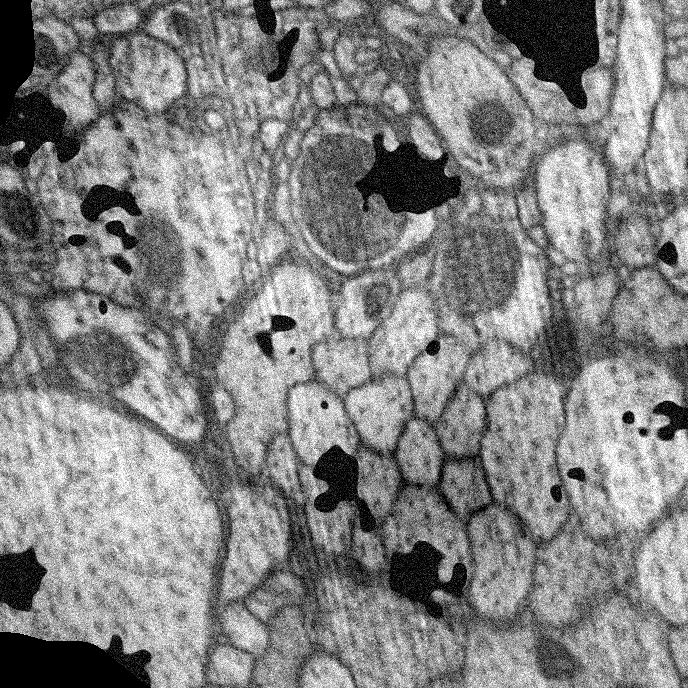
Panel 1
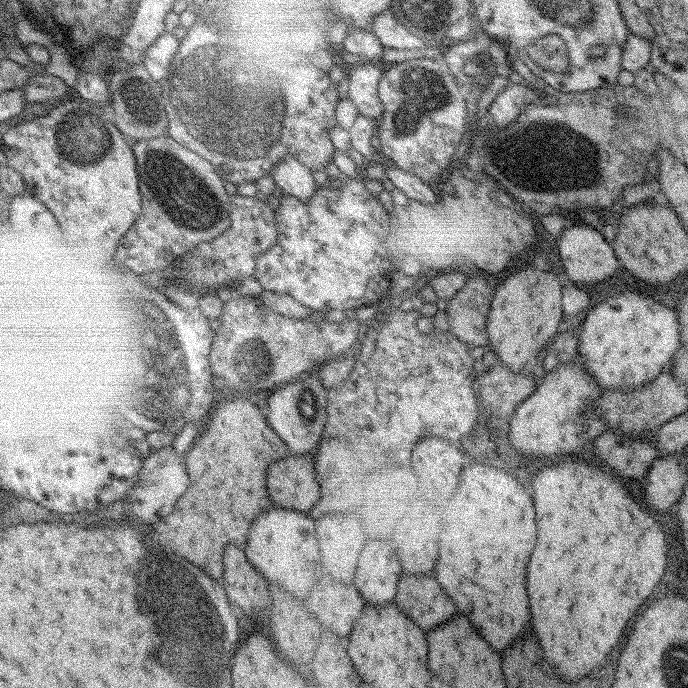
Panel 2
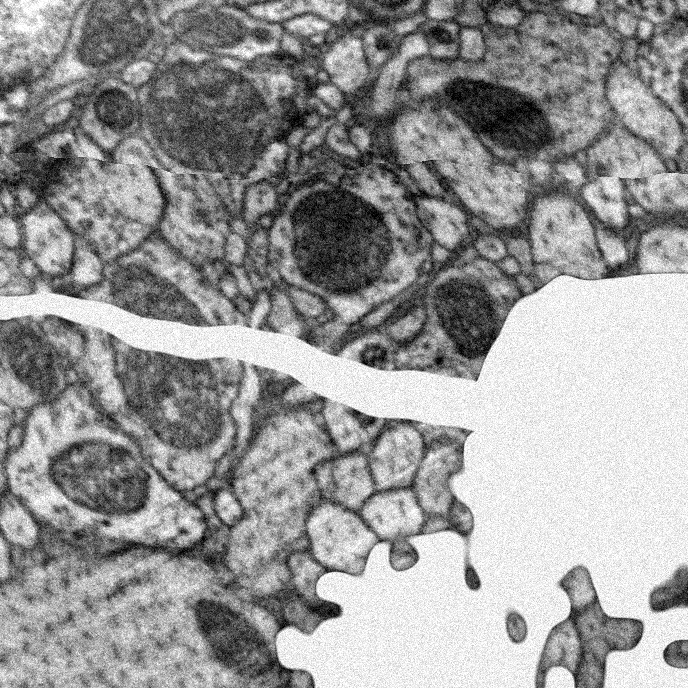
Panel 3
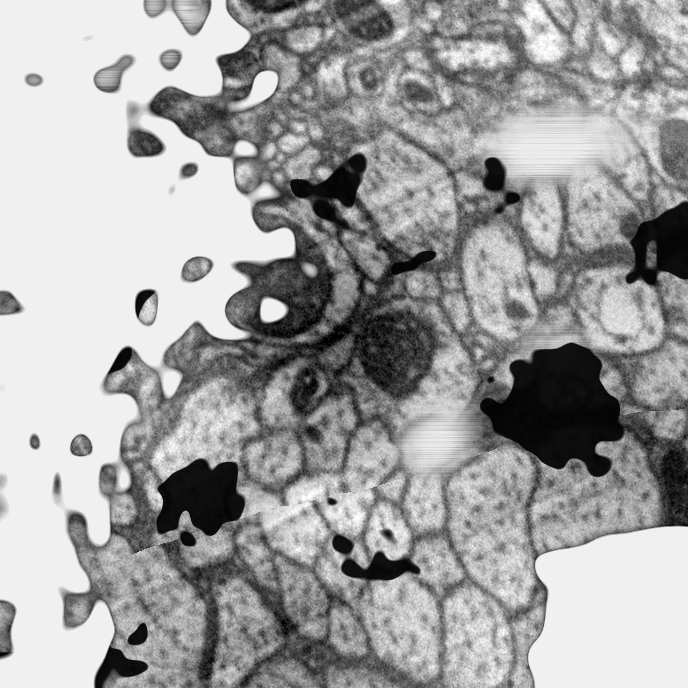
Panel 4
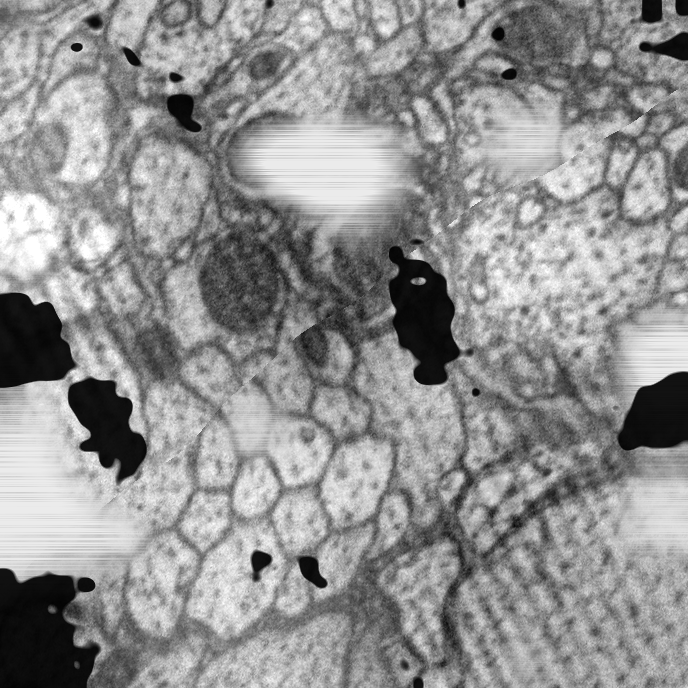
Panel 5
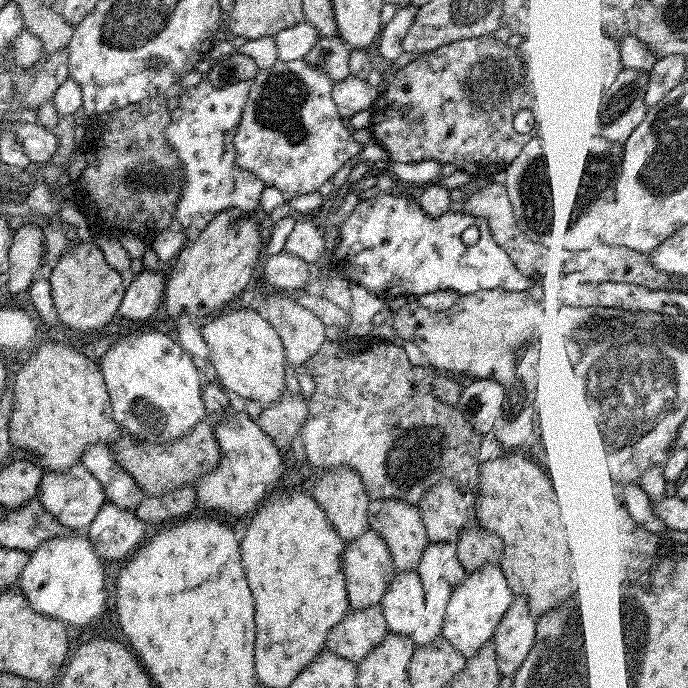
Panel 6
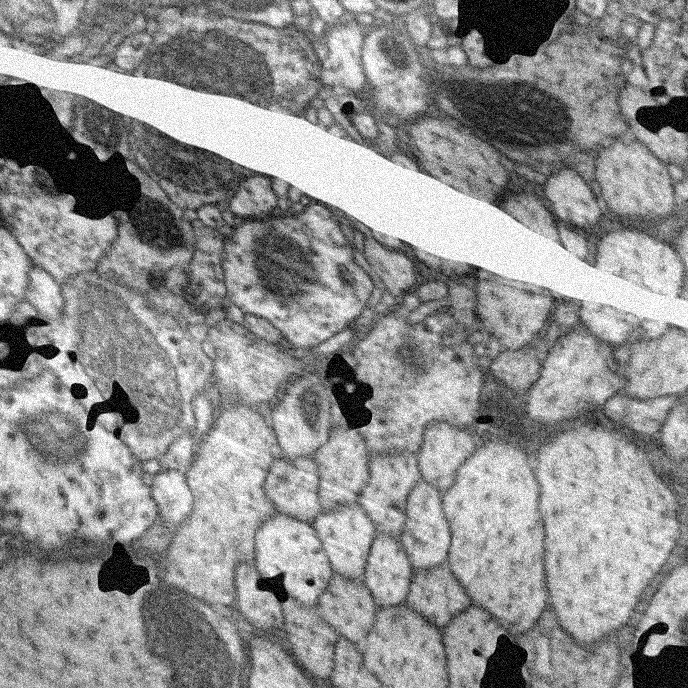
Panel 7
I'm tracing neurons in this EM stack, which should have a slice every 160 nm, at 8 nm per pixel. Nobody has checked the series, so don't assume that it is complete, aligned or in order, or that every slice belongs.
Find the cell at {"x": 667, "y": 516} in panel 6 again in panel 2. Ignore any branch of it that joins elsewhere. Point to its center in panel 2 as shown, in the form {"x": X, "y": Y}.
{"x": 164, "y": 478}

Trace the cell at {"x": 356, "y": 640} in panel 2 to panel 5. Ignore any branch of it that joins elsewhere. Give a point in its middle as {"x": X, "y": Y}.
{"x": 240, "y": 576}

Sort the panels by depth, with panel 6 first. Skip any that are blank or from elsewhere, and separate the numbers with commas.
6, 2, 7, 3, 4, 1, 5

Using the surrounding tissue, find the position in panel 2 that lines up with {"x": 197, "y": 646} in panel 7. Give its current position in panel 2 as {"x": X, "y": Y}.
{"x": 185, "y": 604}

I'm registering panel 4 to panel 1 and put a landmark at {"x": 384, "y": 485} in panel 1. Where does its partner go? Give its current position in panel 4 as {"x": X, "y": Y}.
{"x": 360, "y": 547}

